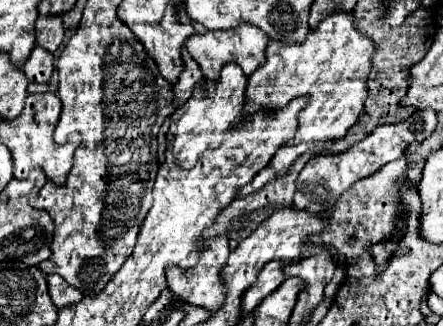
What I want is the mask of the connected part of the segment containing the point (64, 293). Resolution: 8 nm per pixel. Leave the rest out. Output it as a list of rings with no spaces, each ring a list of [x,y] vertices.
[[[48,274],[48,290],[50,290],[50,298],[58,308],[64,308],[68,304],[76,304],[82,300],[82,292],[72,288],[70,284],[66,284],[62,278],[58,278],[58,274]]]

